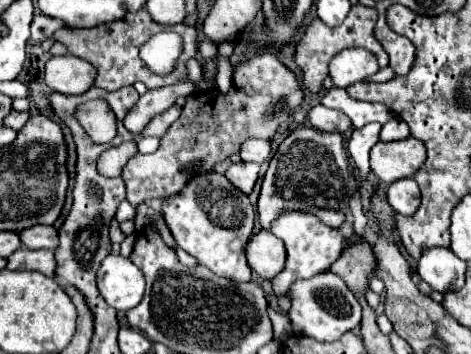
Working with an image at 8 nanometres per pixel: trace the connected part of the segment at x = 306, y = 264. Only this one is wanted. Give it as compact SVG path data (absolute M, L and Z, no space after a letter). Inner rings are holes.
M284 212L278 220L274 220L270 232L274 232L286 246L286 266L284 270L272 278L272 288L276 296L286 296L290 286L296 280L304 280L304 278L312 278L324 270L330 268L330 264L340 256L342 252L342 242L344 238L340 236L338 230L322 224L320 220L316 220L316 216L310 214L302 214L302 212Z

